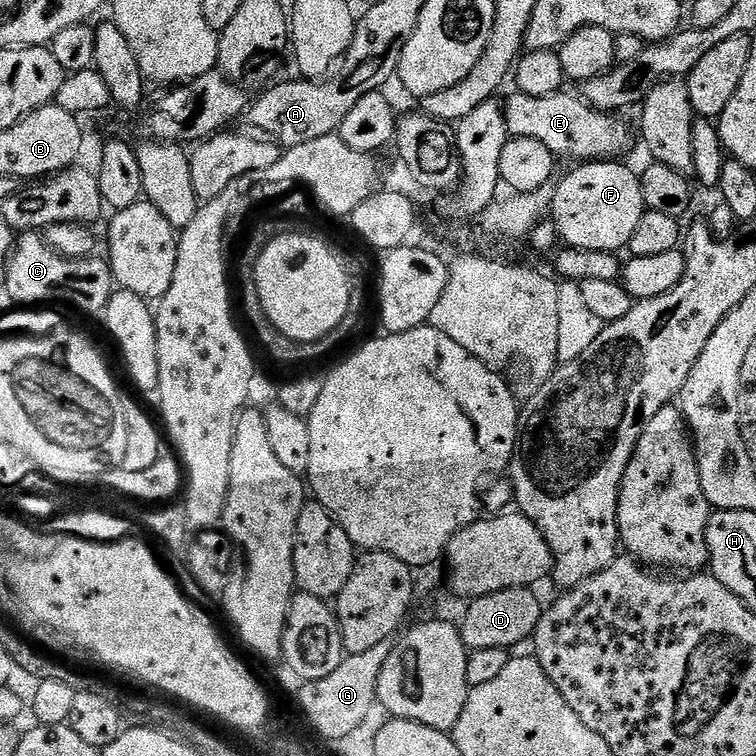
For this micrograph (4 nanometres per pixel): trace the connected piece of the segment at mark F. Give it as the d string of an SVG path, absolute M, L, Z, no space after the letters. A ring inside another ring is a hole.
M624 162L577 163L576 169L566 173L560 185L555 185L550 218L558 226L560 239L567 247L619 253L627 249L630 238L634 238L634 229L642 222L646 210L642 186L639 175L620 163Z

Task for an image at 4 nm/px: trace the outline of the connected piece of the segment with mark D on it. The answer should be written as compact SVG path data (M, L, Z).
M511 588L494 594L477 596L471 601L472 604L464 612L464 621L459 621L458 627L460 637L469 650L494 650L495 648L515 649L515 644L531 641L532 635L536 633L536 627L542 615L542 603L535 596L532 588Z

